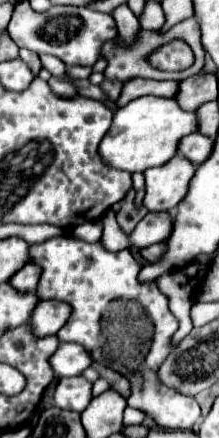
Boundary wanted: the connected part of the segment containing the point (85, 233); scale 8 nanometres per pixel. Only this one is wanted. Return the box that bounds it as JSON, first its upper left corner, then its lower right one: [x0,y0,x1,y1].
[72,219,102,243]

